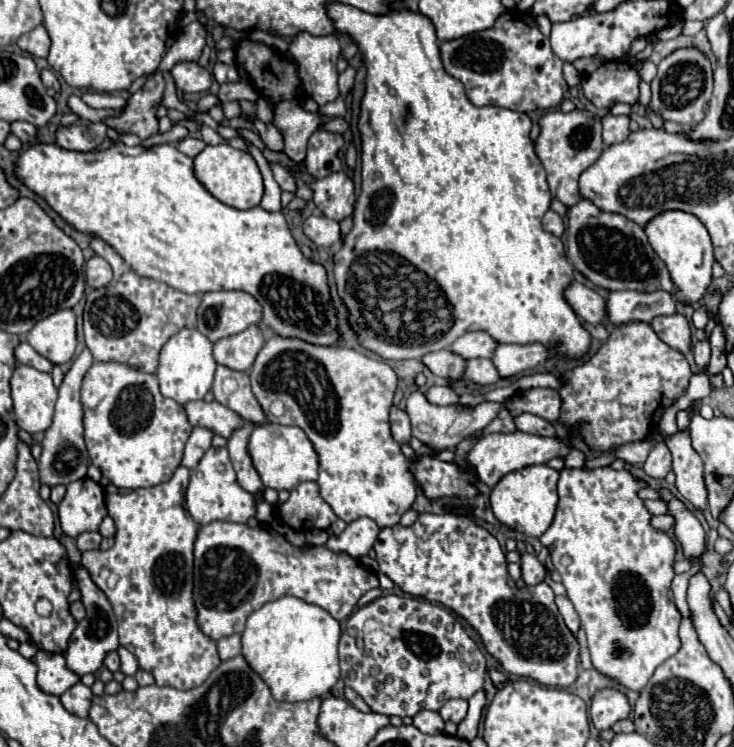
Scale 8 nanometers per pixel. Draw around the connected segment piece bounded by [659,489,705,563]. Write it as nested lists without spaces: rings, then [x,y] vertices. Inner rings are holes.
[[[659,489],[659,499],[667,503],[667,515],[675,519],[675,537],[681,543],[683,555],[691,563],[701,563],[705,553],[705,531],[699,519],[669,489]]]

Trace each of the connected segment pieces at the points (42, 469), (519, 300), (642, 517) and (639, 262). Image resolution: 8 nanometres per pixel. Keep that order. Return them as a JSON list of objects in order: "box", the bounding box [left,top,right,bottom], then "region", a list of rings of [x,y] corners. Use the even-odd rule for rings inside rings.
[{"box":[39,349,93,487],"region":[[[83,349],[71,363],[69,371],[63,377],[63,383],[59,387],[59,399],[55,405],[55,415],[51,427],[45,431],[43,439],[43,453],[39,457],[39,475],[41,483],[47,483],[49,487],[53,485],[69,485],[77,479],[83,479],[87,475],[89,467],[89,455],[87,447],[83,441],[83,405],[81,405],[81,381],[89,367],[93,365],[93,355]]]},{"box":[325,1,591,361],"region":[[[399,1],[391,3],[387,13],[371,15],[353,5],[345,3],[327,3],[325,5],[329,19],[333,21],[335,35],[349,35],[353,43],[357,43],[363,63],[367,67],[365,77],[365,95],[361,99],[359,111],[359,133],[361,133],[361,193],[355,201],[353,209],[353,229],[345,235],[341,249],[333,255],[333,275],[337,283],[337,293],[343,305],[349,311],[349,325],[357,335],[357,343],[367,351],[377,353],[389,361],[403,361],[403,359],[421,359],[431,351],[449,349],[455,339],[459,339],[467,331],[485,331],[499,343],[545,343],[553,345],[559,341],[559,355],[567,357],[581,357],[587,353],[591,337],[579,323],[575,311],[563,297],[563,289],[573,281],[573,267],[569,265],[563,243],[555,235],[543,231],[541,219],[551,203],[551,193],[545,179],[545,169],[535,155],[535,143],[529,137],[531,119],[525,113],[517,113],[511,109],[487,105],[475,107],[463,89],[463,83],[455,77],[447,75],[441,63],[439,41],[435,35],[435,25],[423,13],[415,13],[403,9]]]},{"box":[539,467,683,691],"region":[[[611,467],[593,471],[563,469],[557,483],[559,505],[555,519],[539,537],[551,551],[553,567],[561,573],[567,597],[581,617],[593,667],[635,691],[641,691],[647,685],[655,667],[679,651],[679,623],[683,619],[669,591],[671,579],[675,577],[675,543],[667,533],[651,527],[651,513],[637,497],[641,487],[645,487],[645,483],[635,479],[629,471],[613,471]]]},{"box":[567,199,677,295],"region":[[[581,199],[577,205],[573,205],[573,209],[569,209],[567,213],[567,219],[569,219],[567,227],[569,261],[579,273],[583,273],[595,285],[609,291],[617,289],[629,289],[639,293],[667,291],[671,295],[677,291],[665,263],[657,257],[657,253],[653,251],[645,237],[643,227],[639,227],[637,223],[617,213],[599,211],[587,199]]]}]

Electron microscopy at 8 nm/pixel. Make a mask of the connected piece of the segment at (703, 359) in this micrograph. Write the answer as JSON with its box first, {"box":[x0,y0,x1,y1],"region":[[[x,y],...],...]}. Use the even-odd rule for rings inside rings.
{"box":[693,341,711,369],"region":[[[699,341],[695,343],[693,347],[693,355],[695,355],[695,363],[699,369],[705,369],[707,363],[709,363],[709,357],[711,357],[711,347],[709,347],[709,341]]]}

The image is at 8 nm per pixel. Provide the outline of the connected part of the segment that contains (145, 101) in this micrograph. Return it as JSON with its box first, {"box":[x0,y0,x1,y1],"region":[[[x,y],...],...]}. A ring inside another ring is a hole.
{"box":[103,73,165,139],"region":[[[155,73],[147,79],[147,83],[133,95],[129,95],[127,105],[121,109],[121,115],[107,117],[103,123],[115,129],[119,135],[135,133],[141,139],[147,139],[159,132],[157,109],[163,101],[165,79],[161,73]]]}

